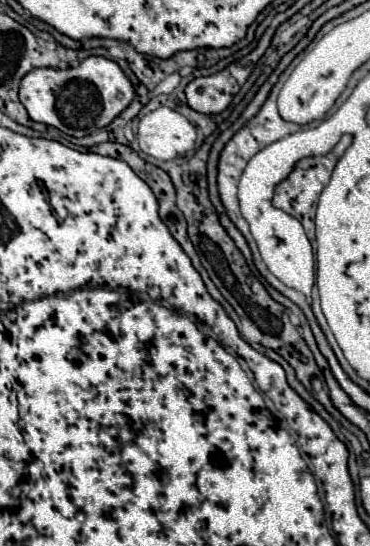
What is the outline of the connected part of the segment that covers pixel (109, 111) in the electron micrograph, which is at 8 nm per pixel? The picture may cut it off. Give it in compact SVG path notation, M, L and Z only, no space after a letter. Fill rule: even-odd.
M90 56L76 68L36 68L20 82L20 102L34 122L50 124L68 136L88 136L108 126L134 98L134 86L122 68L108 58Z

